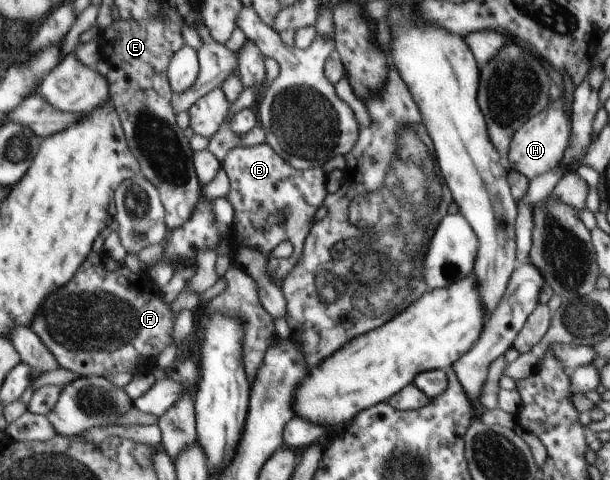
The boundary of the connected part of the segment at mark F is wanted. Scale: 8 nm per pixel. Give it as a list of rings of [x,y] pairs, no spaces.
[[[103,251],[93,252],[79,267],[71,283],[66,283],[59,291],[45,298],[30,328],[57,358],[60,367],[79,375],[79,378],[104,376],[105,373],[147,373],[156,367],[157,356],[161,351],[173,343],[176,315],[172,307],[161,298],[159,289],[149,278],[148,269],[133,272],[125,263],[118,263]]]

